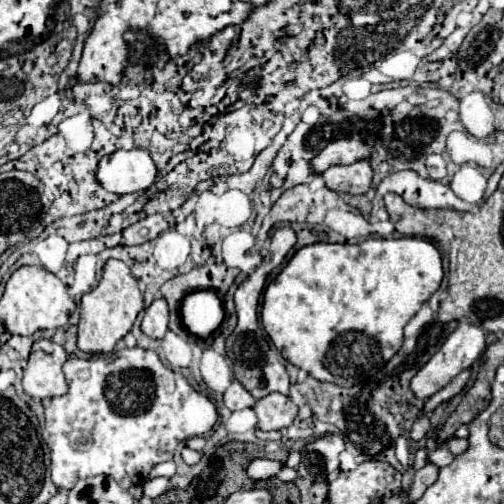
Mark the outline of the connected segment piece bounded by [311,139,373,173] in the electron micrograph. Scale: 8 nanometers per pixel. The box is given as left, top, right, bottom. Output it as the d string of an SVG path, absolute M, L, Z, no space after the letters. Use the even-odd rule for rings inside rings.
M337 139L331 145L327 145L323 153L315 157L315 161L311 161L311 167L315 169L315 173L323 173L333 165L351 165L359 159L369 159L371 155L373 155L373 147L367 145L365 141Z

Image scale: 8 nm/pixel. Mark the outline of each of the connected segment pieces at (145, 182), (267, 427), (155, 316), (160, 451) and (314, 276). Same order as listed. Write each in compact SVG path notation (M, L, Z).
M119 149L99 161L97 177L99 183L111 193L141 193L155 183L157 165L147 149Z
M269 393L253 405L253 411L259 421L257 427L261 431L279 431L293 423L297 415L297 405L287 395Z
M159 297L151 303L151 307L145 311L143 315L143 321L141 321L141 331L147 335L147 337L153 337L153 339L163 339L165 333L167 333L167 323L169 323L169 309L167 309L167 303Z
M133 347L113 353L111 357L92 355L89 359L70 356L63 365L63 373L69 391L45 403L43 427L43 441L51 449L51 479L61 491L69 491L77 479L93 475L109 475L123 489L137 483L141 485L157 463L173 459L173 451L181 441L209 433L219 421L215 403L193 389L181 373L163 365L159 355L149 349Z
M419 237L367 239L359 245L315 243L299 249L287 267L269 283L263 295L261 323L281 355L313 379L353 387L375 373L403 345L403 327L439 289L443 279L441 255L433 243Z

